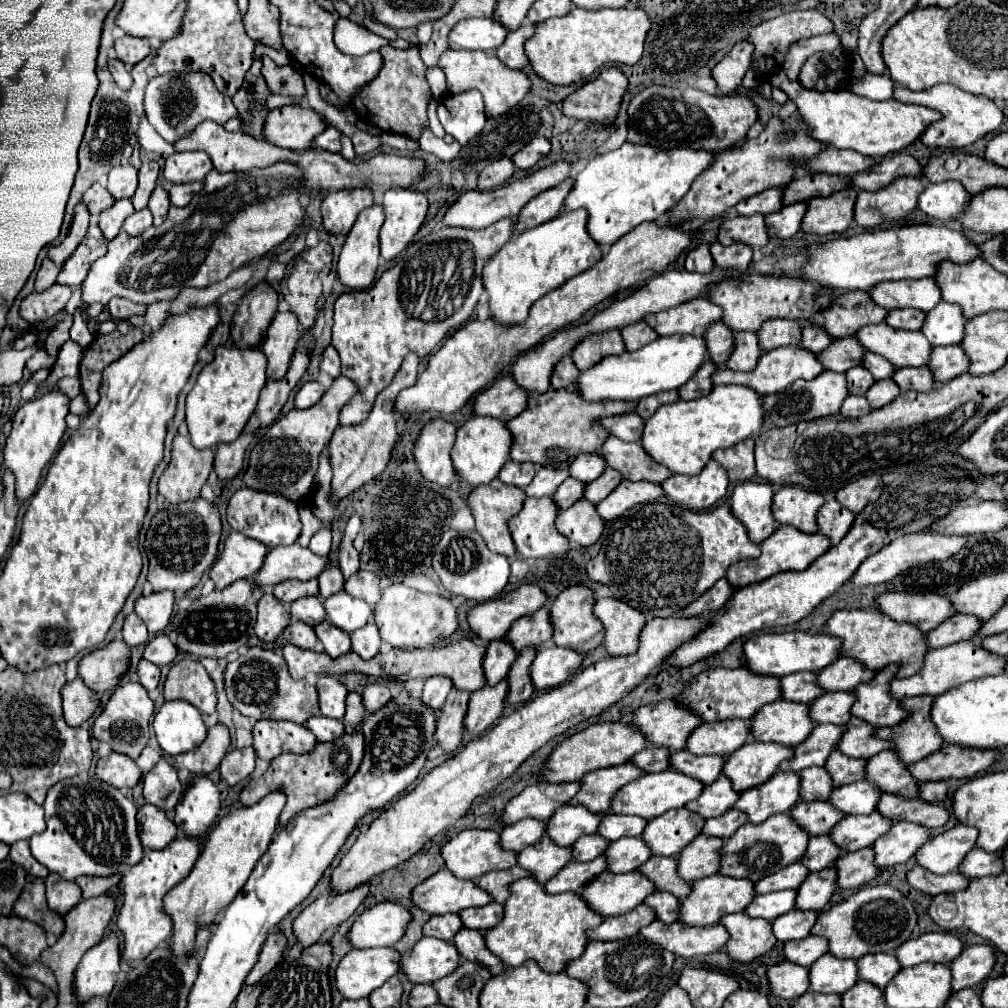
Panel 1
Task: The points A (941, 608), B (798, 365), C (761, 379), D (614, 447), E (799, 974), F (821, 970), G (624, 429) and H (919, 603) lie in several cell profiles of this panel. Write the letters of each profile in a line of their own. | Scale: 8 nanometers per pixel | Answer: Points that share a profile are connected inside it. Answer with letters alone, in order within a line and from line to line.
A H
B C
D
E
F
G

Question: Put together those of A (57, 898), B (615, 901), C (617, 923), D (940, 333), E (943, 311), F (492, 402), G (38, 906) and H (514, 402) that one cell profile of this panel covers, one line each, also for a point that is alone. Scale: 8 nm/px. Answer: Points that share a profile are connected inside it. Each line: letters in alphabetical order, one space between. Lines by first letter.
A
B
C
D E
F H
G

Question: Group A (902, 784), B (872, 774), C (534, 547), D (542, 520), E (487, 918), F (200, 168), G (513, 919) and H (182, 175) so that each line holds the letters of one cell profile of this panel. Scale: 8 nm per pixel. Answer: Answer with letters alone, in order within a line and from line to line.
A B
C D
E
F H
G

